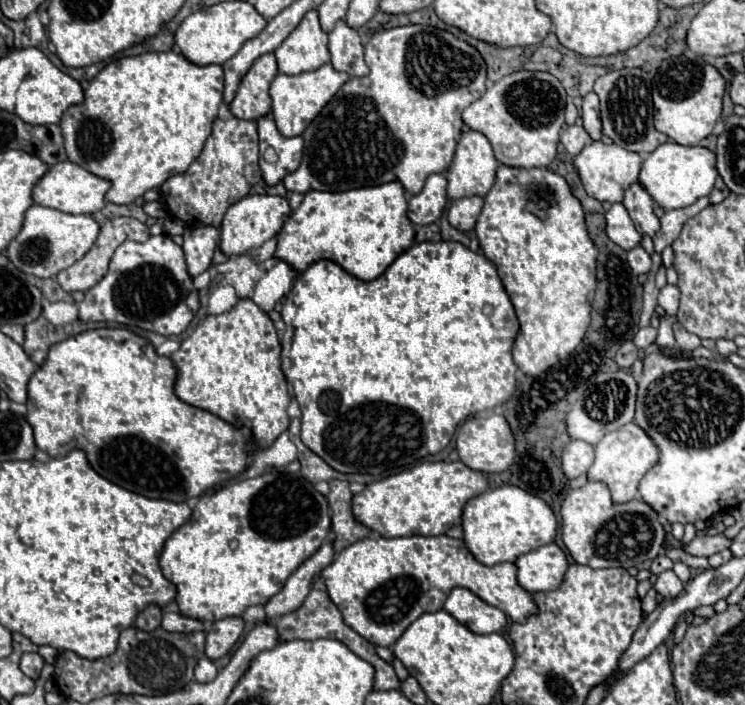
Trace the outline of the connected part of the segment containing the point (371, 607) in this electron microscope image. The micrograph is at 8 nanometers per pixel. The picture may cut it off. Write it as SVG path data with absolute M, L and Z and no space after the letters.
M373 534L339 552L337 560L321 576L345 622L371 644L387 648L397 642L415 618L431 610L441 610L457 586L469 588L487 604L503 610L513 622L525 622L531 614L537 614L533 594L517 582L515 564L485 566L463 546L463 540L449 536L383 538Z

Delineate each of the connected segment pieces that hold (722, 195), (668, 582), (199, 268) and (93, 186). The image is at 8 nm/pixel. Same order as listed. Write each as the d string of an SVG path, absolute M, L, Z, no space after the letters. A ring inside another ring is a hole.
M717 178L715 186L713 186L713 190L711 190L711 196L709 196L711 204L719 204L719 202L723 202L727 196L729 196L729 190L727 190L725 182L723 182L721 178Z
M667 570L667 572L661 572L655 580L655 586L653 586L663 598L673 598L677 596L681 590L683 590L683 584L681 580L675 576L673 570Z
M199 226L185 230L183 250L187 258L187 270L191 276L197 276L211 266L217 244L219 244L219 228L215 226Z
M65 160L65 162L57 162L55 166L51 166L49 172L37 182L33 190L33 200L41 206L55 208L67 214L93 214L105 206L105 194L109 188L111 188L111 182Z

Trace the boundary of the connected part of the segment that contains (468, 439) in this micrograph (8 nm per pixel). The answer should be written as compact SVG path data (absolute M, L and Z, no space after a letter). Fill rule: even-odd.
M495 412L467 418L457 434L457 452L459 452L461 462L473 470L479 470L485 474L507 470L515 458L515 438L513 438L507 418Z

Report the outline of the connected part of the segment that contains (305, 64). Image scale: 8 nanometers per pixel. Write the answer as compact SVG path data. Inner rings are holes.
M317 10L305 14L301 24L287 36L287 40L275 50L279 72L301 74L317 70L331 60L327 50L327 32L319 26Z

